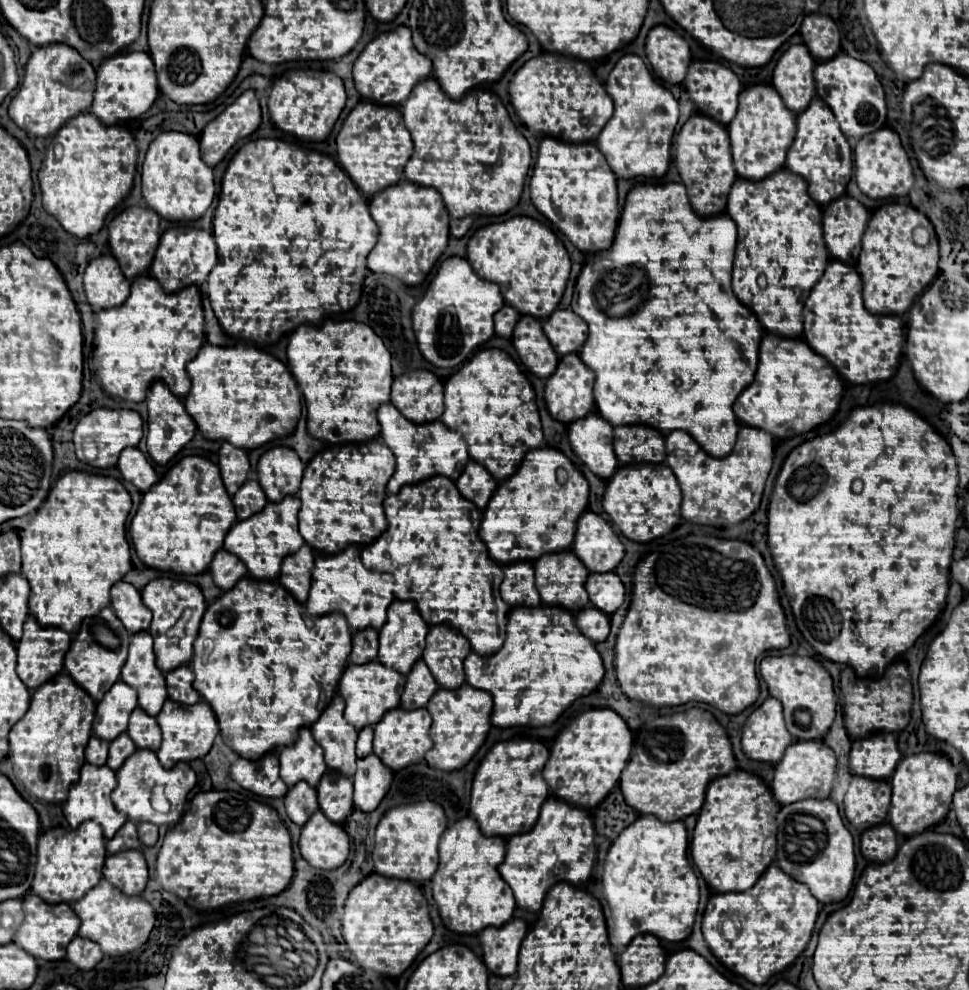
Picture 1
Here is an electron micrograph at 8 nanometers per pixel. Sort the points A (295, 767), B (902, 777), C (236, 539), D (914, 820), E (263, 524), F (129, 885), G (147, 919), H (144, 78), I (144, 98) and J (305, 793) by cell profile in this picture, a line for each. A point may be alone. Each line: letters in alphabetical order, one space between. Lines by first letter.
A
B D
C E
F
G
H I
J

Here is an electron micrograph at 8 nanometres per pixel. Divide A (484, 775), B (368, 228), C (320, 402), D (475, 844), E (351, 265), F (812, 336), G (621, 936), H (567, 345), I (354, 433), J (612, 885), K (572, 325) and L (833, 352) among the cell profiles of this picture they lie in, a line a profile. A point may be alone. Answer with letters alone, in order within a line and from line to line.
A
B E
C I
D
F L
G J
H K

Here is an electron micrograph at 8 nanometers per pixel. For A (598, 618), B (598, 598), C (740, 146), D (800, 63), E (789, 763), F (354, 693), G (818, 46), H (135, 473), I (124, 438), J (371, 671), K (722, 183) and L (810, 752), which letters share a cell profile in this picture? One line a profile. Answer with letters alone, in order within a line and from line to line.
A
B
C
D
E L
F J
G
H
I
K

